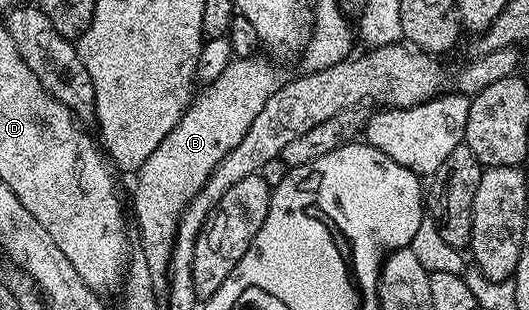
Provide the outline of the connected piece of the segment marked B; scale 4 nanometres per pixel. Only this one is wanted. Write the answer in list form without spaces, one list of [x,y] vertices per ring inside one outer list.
[[[254,55],[252,57],[238,57],[231,60],[229,66],[223,71],[221,75],[214,82],[206,84],[194,96],[193,100],[189,102],[189,108],[186,109],[185,114],[179,119],[179,123],[175,123],[175,127],[171,127],[171,135],[167,135],[167,139],[163,139],[163,143],[159,143],[159,147],[155,147],[155,151],[151,151],[151,156],[148,157],[147,163],[143,163],[143,167],[138,169],[135,174],[137,186],[133,189],[133,209],[131,205],[131,213],[137,216],[137,233],[141,236],[140,248],[143,250],[147,263],[151,267],[154,278],[161,279],[168,274],[169,271],[169,257],[173,254],[173,236],[177,233],[177,218],[180,217],[181,212],[187,207],[189,200],[195,196],[203,187],[203,183],[207,181],[211,175],[211,171],[223,159],[223,155],[227,155],[231,151],[231,147],[235,147],[242,141],[243,135],[247,135],[247,127],[251,127],[251,123],[255,120],[255,115],[259,115],[259,111],[263,111],[263,103],[267,103],[267,99],[271,99],[271,95],[277,89],[279,78],[277,78],[277,69],[262,55]]]

